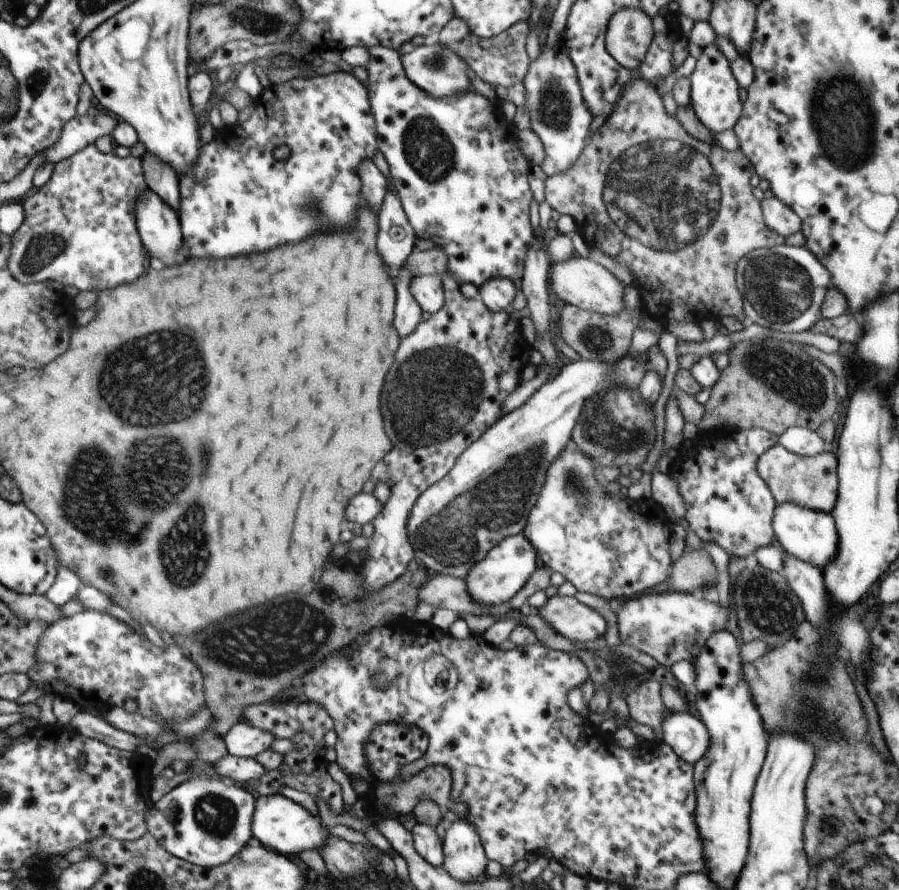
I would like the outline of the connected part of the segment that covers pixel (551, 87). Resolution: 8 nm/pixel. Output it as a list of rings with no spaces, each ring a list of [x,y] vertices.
[[[564,37],[553,47],[544,45],[536,60],[531,60],[522,84],[525,86],[525,108],[521,113],[529,118],[529,128],[540,137],[547,154],[540,166],[547,176],[564,172],[580,156],[585,143],[588,141],[590,124],[594,118],[583,99],[577,70],[569,57],[569,50],[565,45]]]

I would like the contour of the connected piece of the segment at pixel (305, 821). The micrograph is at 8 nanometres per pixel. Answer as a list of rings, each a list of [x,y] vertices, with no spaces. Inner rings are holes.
[[[278,793],[277,795],[259,795],[257,812],[254,815],[254,836],[257,842],[267,849],[285,857],[299,854],[303,850],[317,849],[330,835],[321,824],[321,819],[312,816],[299,803]]]

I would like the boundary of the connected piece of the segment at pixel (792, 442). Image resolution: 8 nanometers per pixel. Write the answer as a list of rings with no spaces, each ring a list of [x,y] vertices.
[[[788,427],[779,436],[779,443],[790,452],[813,457],[824,452],[828,448],[824,440],[806,427]]]

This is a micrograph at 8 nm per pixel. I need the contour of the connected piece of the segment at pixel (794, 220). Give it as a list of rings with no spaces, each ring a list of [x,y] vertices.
[[[779,198],[761,201],[763,219],[766,226],[780,236],[787,237],[801,230],[800,217]]]

